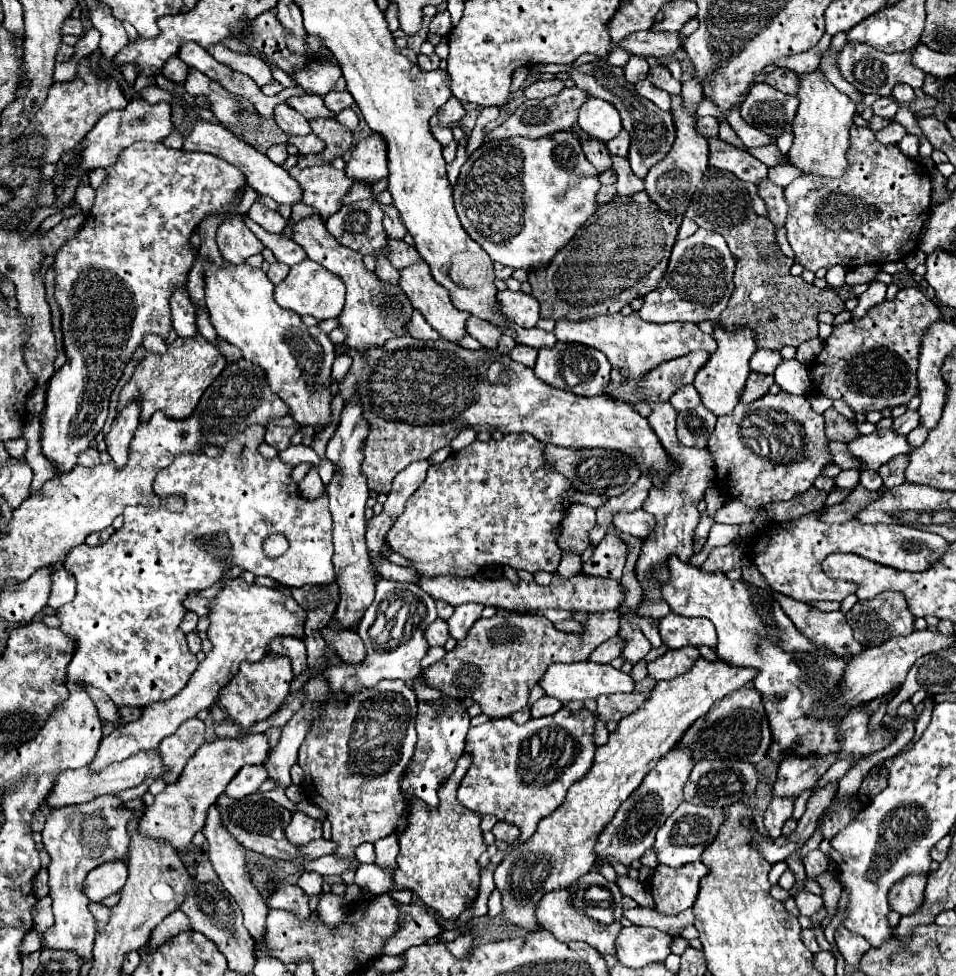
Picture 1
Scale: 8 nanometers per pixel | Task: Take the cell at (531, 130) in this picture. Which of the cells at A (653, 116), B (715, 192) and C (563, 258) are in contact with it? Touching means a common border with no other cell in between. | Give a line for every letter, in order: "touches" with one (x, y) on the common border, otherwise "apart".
A: touches (583, 89)
B: apart
C: apart

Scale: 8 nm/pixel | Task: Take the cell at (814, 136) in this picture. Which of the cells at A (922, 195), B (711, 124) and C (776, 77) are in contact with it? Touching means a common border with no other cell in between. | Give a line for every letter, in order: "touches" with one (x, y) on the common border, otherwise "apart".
A: touches (846, 159)
B: apart
C: touches (798, 86)

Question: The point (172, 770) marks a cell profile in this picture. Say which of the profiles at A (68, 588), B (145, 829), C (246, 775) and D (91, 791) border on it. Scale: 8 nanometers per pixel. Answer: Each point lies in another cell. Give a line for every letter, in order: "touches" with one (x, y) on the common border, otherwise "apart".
A: apart
B: touches (185, 765)
C: apart
D: touches (161, 762)

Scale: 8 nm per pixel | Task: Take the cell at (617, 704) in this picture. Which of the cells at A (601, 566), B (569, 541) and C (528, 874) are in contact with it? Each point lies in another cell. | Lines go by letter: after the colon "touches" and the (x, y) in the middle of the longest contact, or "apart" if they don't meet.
A: apart
B: apart
C: touches (635, 709)

